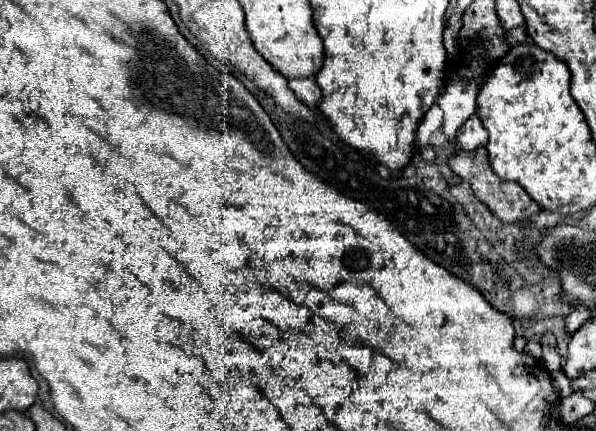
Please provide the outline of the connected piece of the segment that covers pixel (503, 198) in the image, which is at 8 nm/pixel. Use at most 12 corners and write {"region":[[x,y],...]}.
{"region":[[486,147],[456,151],[448,165],[502,221],[528,219],[540,207],[494,175]]}

